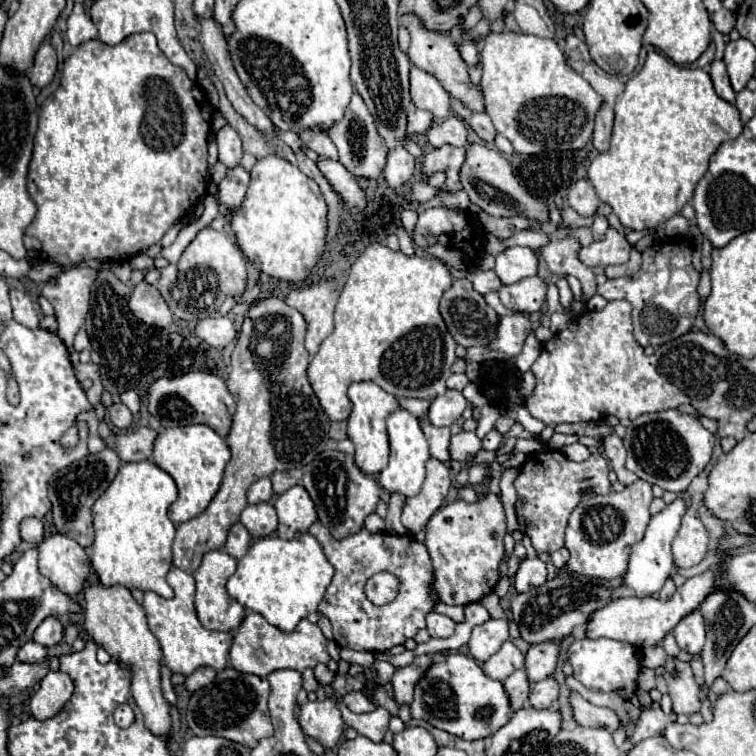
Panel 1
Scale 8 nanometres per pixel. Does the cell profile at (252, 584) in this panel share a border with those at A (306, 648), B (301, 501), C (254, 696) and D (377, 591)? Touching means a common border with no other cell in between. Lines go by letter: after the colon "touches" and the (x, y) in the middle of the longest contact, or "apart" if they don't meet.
A: touches (275, 625)
B: touches (292, 538)
C: apart
D: apart

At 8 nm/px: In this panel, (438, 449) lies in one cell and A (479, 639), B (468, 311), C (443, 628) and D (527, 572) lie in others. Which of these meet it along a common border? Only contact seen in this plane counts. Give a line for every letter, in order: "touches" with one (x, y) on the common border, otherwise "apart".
A: apart
B: apart
C: apart
D: apart

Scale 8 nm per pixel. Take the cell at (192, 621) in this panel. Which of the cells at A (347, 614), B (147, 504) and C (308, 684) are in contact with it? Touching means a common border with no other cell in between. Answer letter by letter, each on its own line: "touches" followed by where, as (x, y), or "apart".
A: apart
B: touches (170, 587)
C: apart

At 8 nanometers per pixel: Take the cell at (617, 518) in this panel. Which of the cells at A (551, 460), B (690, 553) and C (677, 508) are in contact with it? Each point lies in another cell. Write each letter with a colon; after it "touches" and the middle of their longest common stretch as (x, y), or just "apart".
A: touches (569, 516)
B: apart
C: touches (634, 544)

